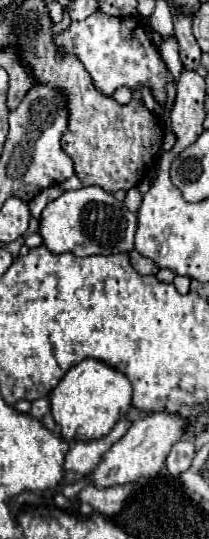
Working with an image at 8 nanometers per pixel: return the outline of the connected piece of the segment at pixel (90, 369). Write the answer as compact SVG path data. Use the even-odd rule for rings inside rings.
M86 358L72 366L50 394L50 408L66 442L90 442L106 436L130 408L130 382L100 360Z

